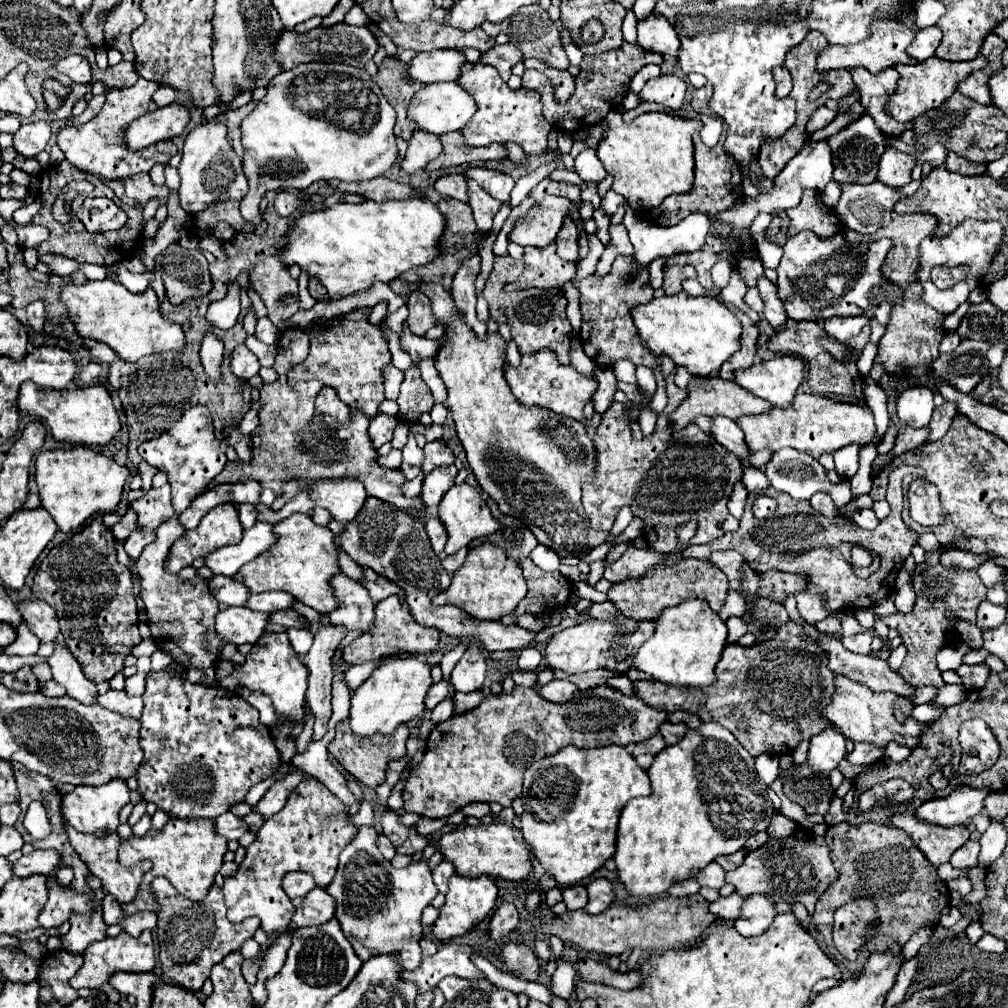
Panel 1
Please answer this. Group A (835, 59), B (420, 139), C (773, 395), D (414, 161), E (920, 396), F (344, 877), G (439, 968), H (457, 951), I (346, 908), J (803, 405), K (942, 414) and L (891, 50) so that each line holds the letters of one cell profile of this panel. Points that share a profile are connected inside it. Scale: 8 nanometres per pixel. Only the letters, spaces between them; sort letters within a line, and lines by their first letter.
A L
B D
C
E
F I
G H
J
K

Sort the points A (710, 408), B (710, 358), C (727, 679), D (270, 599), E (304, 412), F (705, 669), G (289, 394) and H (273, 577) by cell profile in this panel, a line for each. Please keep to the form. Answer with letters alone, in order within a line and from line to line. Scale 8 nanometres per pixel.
A
B
C
D
E G
F
H

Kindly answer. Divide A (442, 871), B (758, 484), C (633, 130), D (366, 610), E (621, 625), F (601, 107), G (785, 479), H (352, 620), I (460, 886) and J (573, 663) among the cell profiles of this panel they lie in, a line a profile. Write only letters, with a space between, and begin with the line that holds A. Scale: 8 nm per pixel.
A
B
C
D H
E J
F
G
I

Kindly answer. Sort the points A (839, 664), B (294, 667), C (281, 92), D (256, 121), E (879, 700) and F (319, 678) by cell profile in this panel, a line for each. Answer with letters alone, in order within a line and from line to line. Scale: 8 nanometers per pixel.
A
B
C D
E
F

